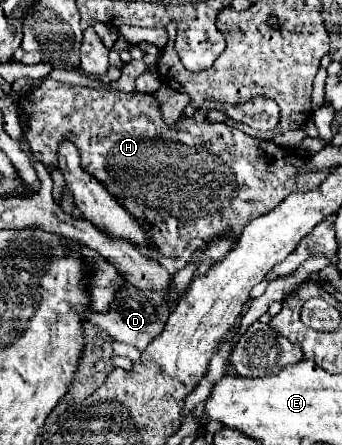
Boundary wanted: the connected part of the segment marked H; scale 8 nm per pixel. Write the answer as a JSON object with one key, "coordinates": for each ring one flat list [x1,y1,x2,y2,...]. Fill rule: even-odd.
{"coordinates":[[47,76,29,94,19,98,17,110,23,138,31,146,33,156,49,172,57,168,61,140,71,140,81,154,83,170,97,178,135,220,151,224,153,242,167,258,179,258,191,240,211,242,227,230,233,230,237,238,251,220,273,210,285,196,299,190,307,192,323,180,323,172,319,176,311,176,309,172,295,174,303,170,303,156,297,156,293,148,257,140,225,122,197,124,193,118,181,114,173,128,167,126,161,116,161,104,153,94,125,94,115,88,77,86]]}

